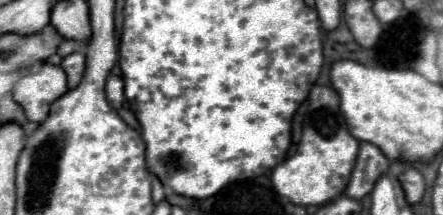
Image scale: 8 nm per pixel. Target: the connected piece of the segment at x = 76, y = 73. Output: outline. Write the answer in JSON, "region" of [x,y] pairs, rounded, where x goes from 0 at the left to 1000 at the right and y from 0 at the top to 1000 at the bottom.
{"region":[[[165,242],[156,260],[142,270],[138,288],[138,316],[147,316],[151,335],[151,391],[156,409],[169,409],[192,335],[192,251],[187,242]]]}

